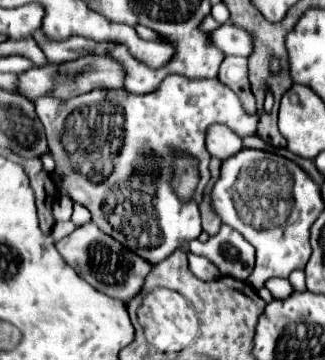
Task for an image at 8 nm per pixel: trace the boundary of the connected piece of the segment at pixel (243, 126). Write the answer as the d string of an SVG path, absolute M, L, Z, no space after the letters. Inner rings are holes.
M169 75L161 81L161 85L153 91L153 93L145 93L145 95L135 95L135 93L129 93L127 89L109 89L109 91L91 91L91 93L85 93L85 95L79 95L75 99L69 99L69 101L59 101L59 99L53 99L53 97L39 97L35 101L35 109L37 109L37 115L45 127L45 133L47 133L47 143L49 143L49 149L51 149L51 155L55 159L55 175L61 177L61 187L65 191L65 195L69 195L75 203L83 205L89 209L91 213L91 219L93 223L103 229L105 233L109 233L113 239L121 241L127 249L133 249L137 255L141 255L143 259L151 261L151 263L159 263L163 261L167 255L171 255L175 249L181 249L181 247L187 247L189 241L197 239L201 235L201 219L199 219L199 203L201 203L201 197L203 197L203 189L209 181L209 151L205 149L205 129L213 123L225 123L229 125L239 137L245 137L245 135L253 135L257 131L257 123L259 123L259 113L245 113L243 105L241 105L241 99L237 97L237 93L233 93L225 83L221 83L219 79L187 79L187 77L181 77L181 75ZM173 153L187 153L195 159L199 159L199 169L201 169L201 181L195 189L195 199L189 199L189 201L181 201L173 187L169 185L171 183L171 177L173 177L173 167L171 167L171 159L173 159Z

